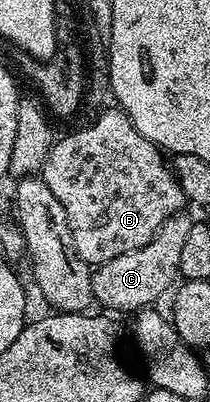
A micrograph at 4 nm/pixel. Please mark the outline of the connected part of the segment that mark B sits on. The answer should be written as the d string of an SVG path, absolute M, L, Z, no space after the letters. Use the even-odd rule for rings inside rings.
M115 105L101 112L96 123L52 142L41 178L45 185L49 185L53 197L61 201L65 217L69 217L73 245L77 245L77 253L86 263L98 265L113 261L113 257L121 257L133 249L141 249L141 245L149 245L149 241L162 229L163 223L184 210L181 185L168 160L166 163L163 158L165 155L161 148L149 141L149 137L141 137L133 121L129 121L126 113Z

